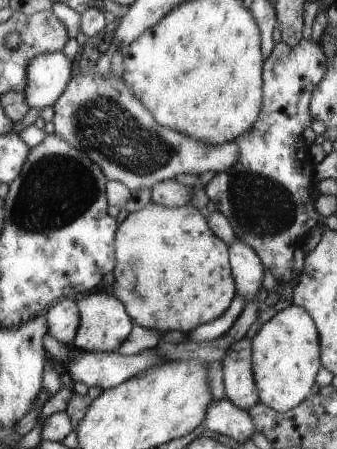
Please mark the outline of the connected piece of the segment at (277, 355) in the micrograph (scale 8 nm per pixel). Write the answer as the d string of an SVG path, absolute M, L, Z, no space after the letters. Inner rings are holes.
M291 304L265 322L252 340L252 362L260 402L278 412L299 406L311 393L321 369L320 332L312 315L300 304Z

